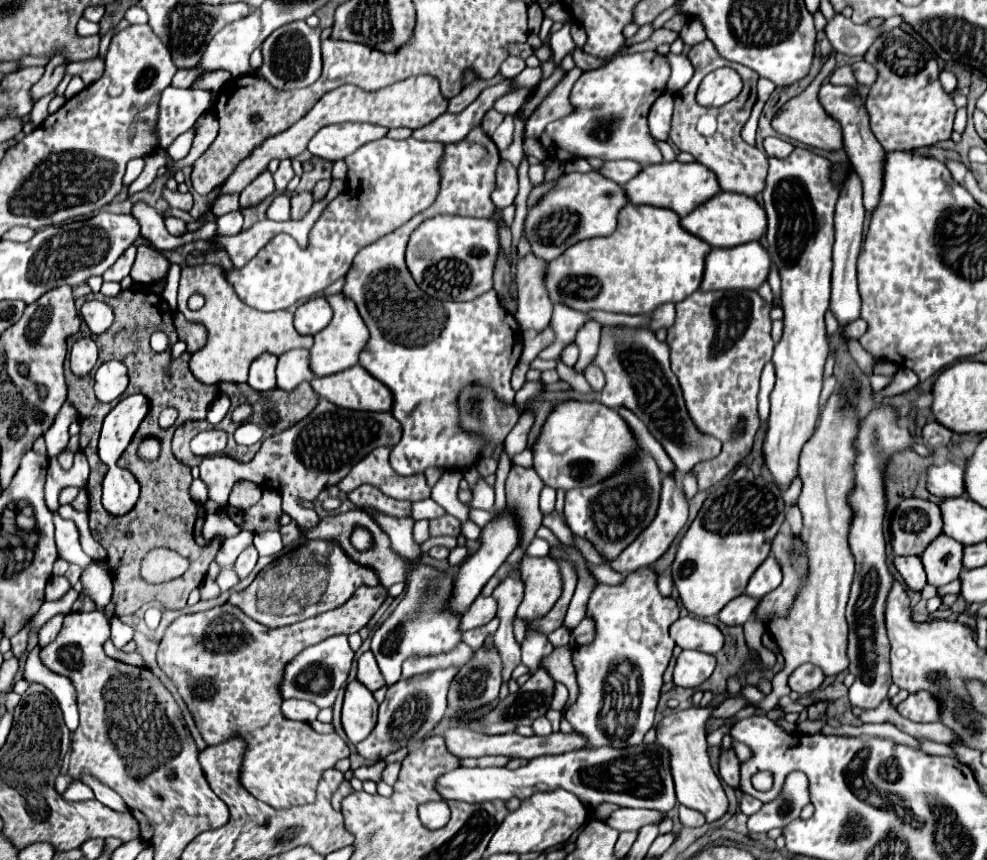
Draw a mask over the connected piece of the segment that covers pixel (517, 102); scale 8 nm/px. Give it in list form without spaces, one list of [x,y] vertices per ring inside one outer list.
[[[520,90],[520,92],[512,92],[512,94],[502,96],[500,100],[496,100],[494,110],[502,112],[502,114],[514,114],[514,112],[522,106],[522,102],[524,102],[524,98],[528,96],[528,92],[530,92],[530,90]]]

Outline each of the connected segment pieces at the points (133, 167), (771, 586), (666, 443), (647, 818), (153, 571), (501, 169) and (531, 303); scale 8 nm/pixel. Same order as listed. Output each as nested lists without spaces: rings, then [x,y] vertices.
[[[136,158],[136,160],[130,160],[128,166],[126,166],[126,174],[124,174],[124,184],[130,186],[138,176],[140,172],[144,170],[144,160],[142,158]]]
[[[768,556],[758,566],[758,570],[754,572],[754,576],[750,578],[746,594],[752,596],[752,598],[756,598],[756,600],[760,600],[764,594],[776,590],[780,586],[780,582],[782,582],[782,570],[780,570],[778,562],[772,556]]]
[[[602,326],[602,338],[598,354],[592,364],[598,366],[606,376],[606,386],[602,390],[600,402],[618,408],[630,408],[650,430],[650,434],[664,446],[666,454],[672,458],[680,472],[688,472],[694,466],[694,460],[708,460],[720,452],[722,444],[716,438],[700,436],[696,426],[692,424],[684,400],[680,384],[670,370],[670,348],[666,342],[660,342],[654,332],[648,328],[628,328],[628,326]]]
[[[618,808],[610,818],[608,826],[620,830],[620,832],[638,832],[646,824],[660,826],[664,822],[666,814],[656,810],[634,810],[634,808]]]
[[[167,548],[151,550],[143,559],[140,574],[147,582],[164,582],[180,577],[188,568],[188,562],[175,551]]]
[[[502,160],[496,170],[496,190],[492,192],[492,202],[496,208],[506,208],[514,202],[518,194],[518,176],[508,160]]]
[[[516,256],[518,312],[516,320],[522,330],[544,330],[552,316],[552,300],[544,290],[546,260],[538,256]]]

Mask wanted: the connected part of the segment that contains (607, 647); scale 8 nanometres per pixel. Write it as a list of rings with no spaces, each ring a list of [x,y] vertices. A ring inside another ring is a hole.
[[[644,568],[628,574],[620,586],[600,584],[590,596],[588,614],[596,620],[596,638],[592,644],[574,648],[580,694],[564,718],[576,734],[586,738],[586,748],[642,744],[644,734],[652,728],[662,674],[676,646],[668,630],[680,616],[678,604],[658,592],[654,570]]]

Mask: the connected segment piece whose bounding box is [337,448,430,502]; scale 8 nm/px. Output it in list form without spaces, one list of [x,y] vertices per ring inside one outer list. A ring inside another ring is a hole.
[[[376,448],[376,452],[370,452],[366,458],[362,458],[348,476],[344,476],[337,484],[340,491],[349,493],[360,484],[372,484],[386,496],[392,496],[396,500],[424,500],[430,498],[430,488],[424,480],[424,474],[414,476],[400,476],[392,470],[388,462],[388,448]]]

